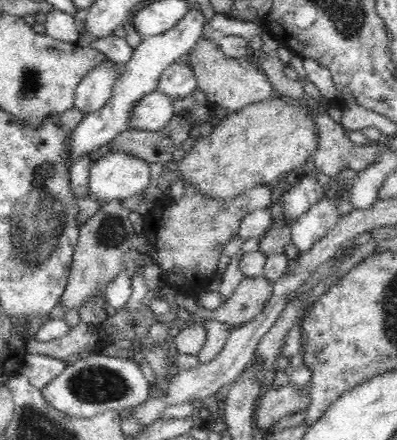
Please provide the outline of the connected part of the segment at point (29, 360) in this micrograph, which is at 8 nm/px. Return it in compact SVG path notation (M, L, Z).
M27 353L23 358L24 365L20 373L26 374L32 385L40 391L46 387L47 383L50 383L50 380L60 375L67 366L65 361L45 355Z

